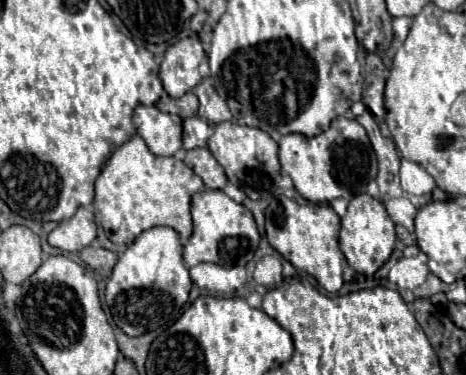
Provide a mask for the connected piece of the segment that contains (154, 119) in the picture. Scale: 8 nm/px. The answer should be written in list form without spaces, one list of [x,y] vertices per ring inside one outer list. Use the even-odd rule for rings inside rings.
[[[137,106],[133,112],[137,134],[155,156],[175,156],[181,150],[181,118],[161,112],[155,106]]]

